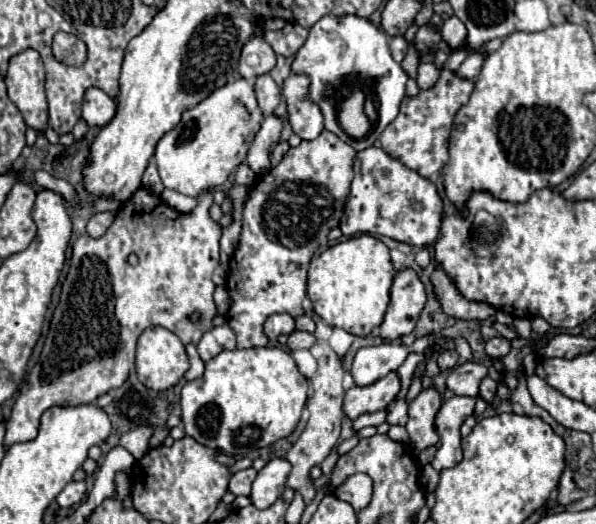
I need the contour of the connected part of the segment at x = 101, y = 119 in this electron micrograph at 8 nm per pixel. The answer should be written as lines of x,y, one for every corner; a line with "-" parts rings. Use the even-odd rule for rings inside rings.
87,88
83,102
83,120
89,126
107,126
117,112
117,104
99,88

